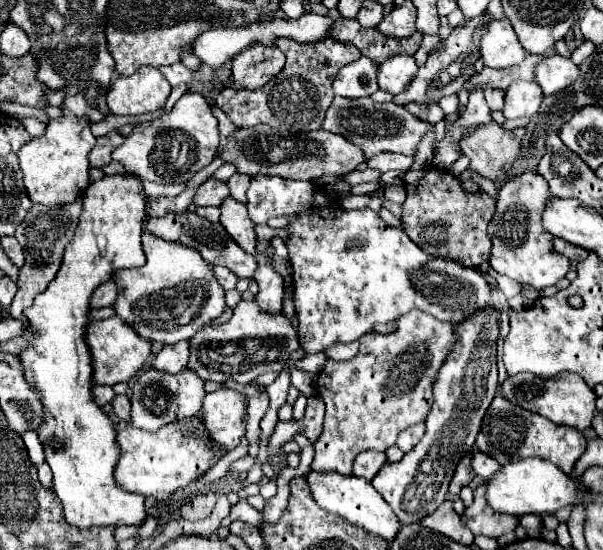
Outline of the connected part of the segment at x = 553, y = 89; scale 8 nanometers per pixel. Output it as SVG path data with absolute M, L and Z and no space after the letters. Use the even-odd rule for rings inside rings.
M550 53L542 59L534 73L536 83L542 87L544 95L554 95L578 79L580 67L574 65L572 59L566 59L558 53Z

